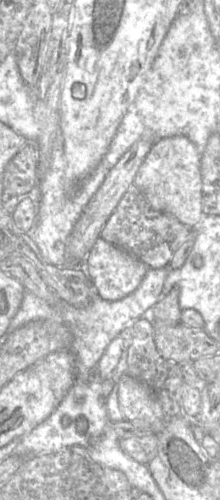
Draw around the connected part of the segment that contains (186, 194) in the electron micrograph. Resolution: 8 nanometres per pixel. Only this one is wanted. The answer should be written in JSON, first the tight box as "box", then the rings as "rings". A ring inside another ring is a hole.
{"box":[133,135,204,227],"rings":[[[183,135],[155,141],[139,167],[133,183],[145,195],[153,209],[177,218],[187,227],[195,227],[204,216],[201,155],[196,146]]]}

